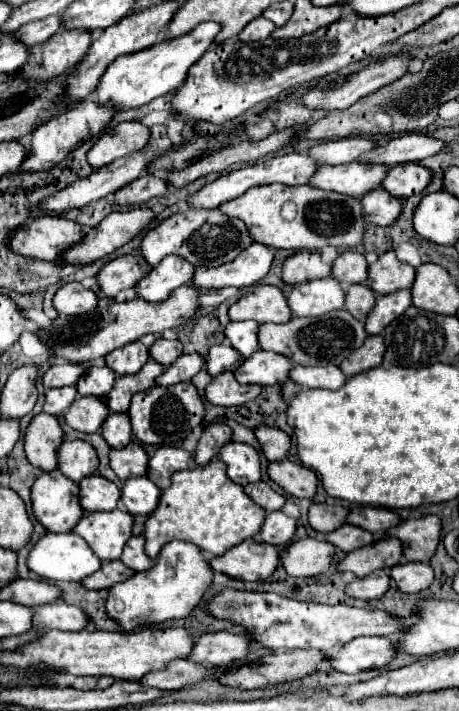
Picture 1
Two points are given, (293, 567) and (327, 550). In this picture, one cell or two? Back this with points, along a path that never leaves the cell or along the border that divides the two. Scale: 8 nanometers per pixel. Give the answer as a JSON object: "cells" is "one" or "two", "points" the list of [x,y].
{"cells":"one","points":[[310,555]]}

